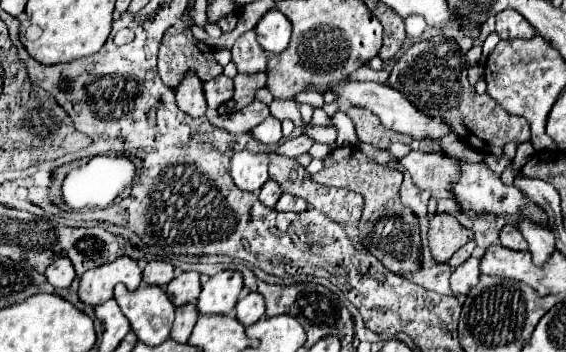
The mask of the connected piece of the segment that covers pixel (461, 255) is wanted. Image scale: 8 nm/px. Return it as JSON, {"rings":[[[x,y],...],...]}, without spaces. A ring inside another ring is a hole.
{"rings":[[[471,240],[471,242],[467,242],[463,248],[459,248],[459,250],[449,258],[449,266],[451,266],[451,268],[457,268],[459,264],[463,264],[463,262],[473,254],[473,250],[475,250],[475,242]]]}

